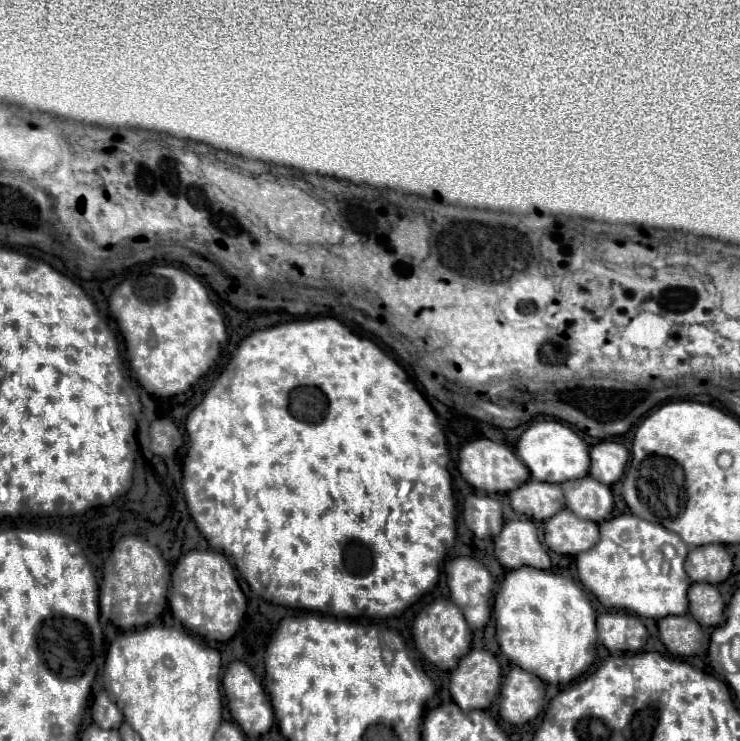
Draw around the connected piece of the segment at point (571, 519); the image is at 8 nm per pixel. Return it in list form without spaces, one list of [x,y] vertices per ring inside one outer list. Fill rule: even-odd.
[[[563,508],[545,522],[545,544],[557,554],[575,556],[599,542],[599,528],[591,520],[577,518]]]

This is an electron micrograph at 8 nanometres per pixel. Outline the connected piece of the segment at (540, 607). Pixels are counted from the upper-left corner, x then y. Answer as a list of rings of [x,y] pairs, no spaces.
[[[529,566],[511,570],[495,594],[493,616],[503,656],[547,684],[569,684],[593,664],[589,646],[597,638],[597,614],[581,584],[571,578]]]

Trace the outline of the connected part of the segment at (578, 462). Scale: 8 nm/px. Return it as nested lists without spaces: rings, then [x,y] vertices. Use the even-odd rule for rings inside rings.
[[[541,420],[531,424],[519,438],[517,456],[531,470],[531,478],[539,482],[567,482],[577,480],[579,476],[587,476],[589,468],[589,446],[563,422],[557,420]]]

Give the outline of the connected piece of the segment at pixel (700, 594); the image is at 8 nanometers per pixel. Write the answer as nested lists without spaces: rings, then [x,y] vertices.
[[[713,584],[689,586],[689,612],[701,626],[717,626],[723,622],[723,598]]]

